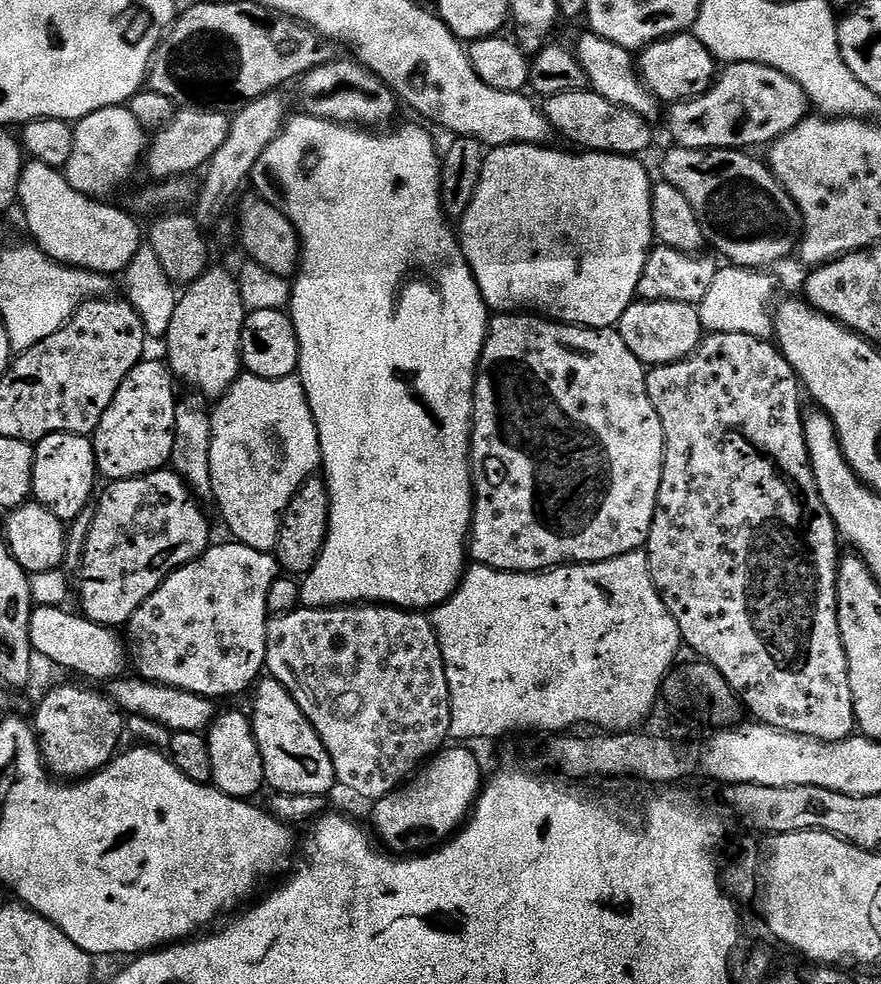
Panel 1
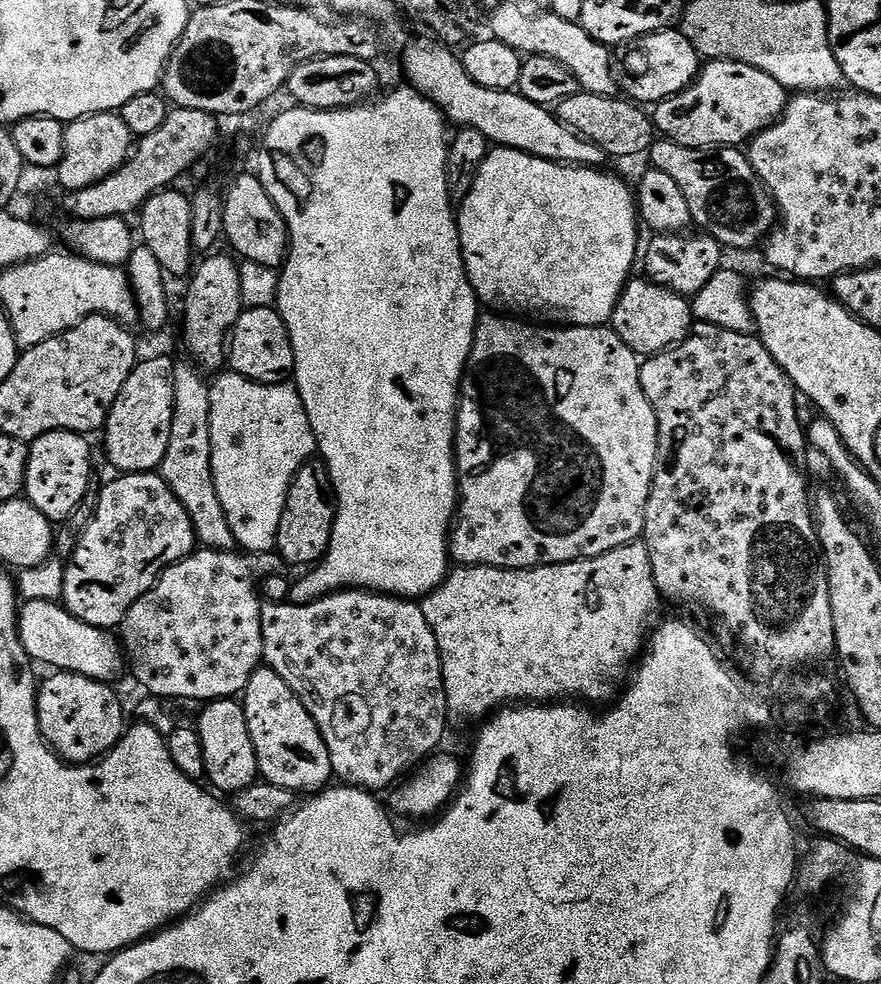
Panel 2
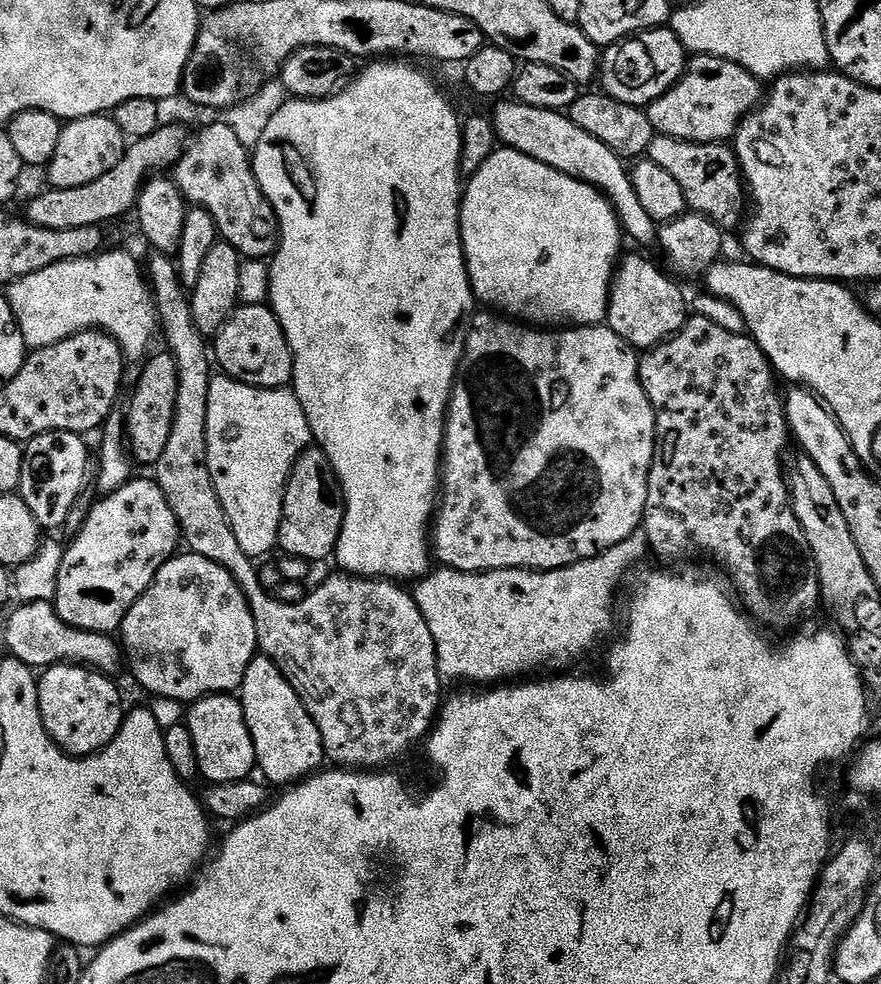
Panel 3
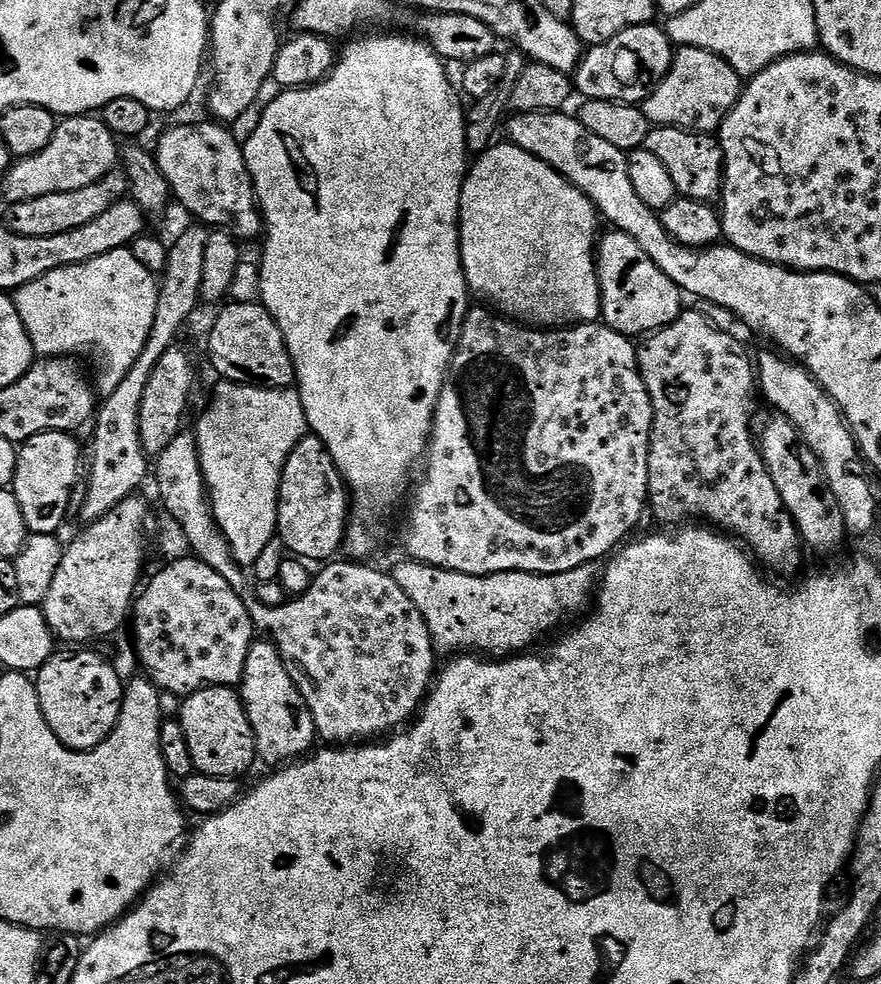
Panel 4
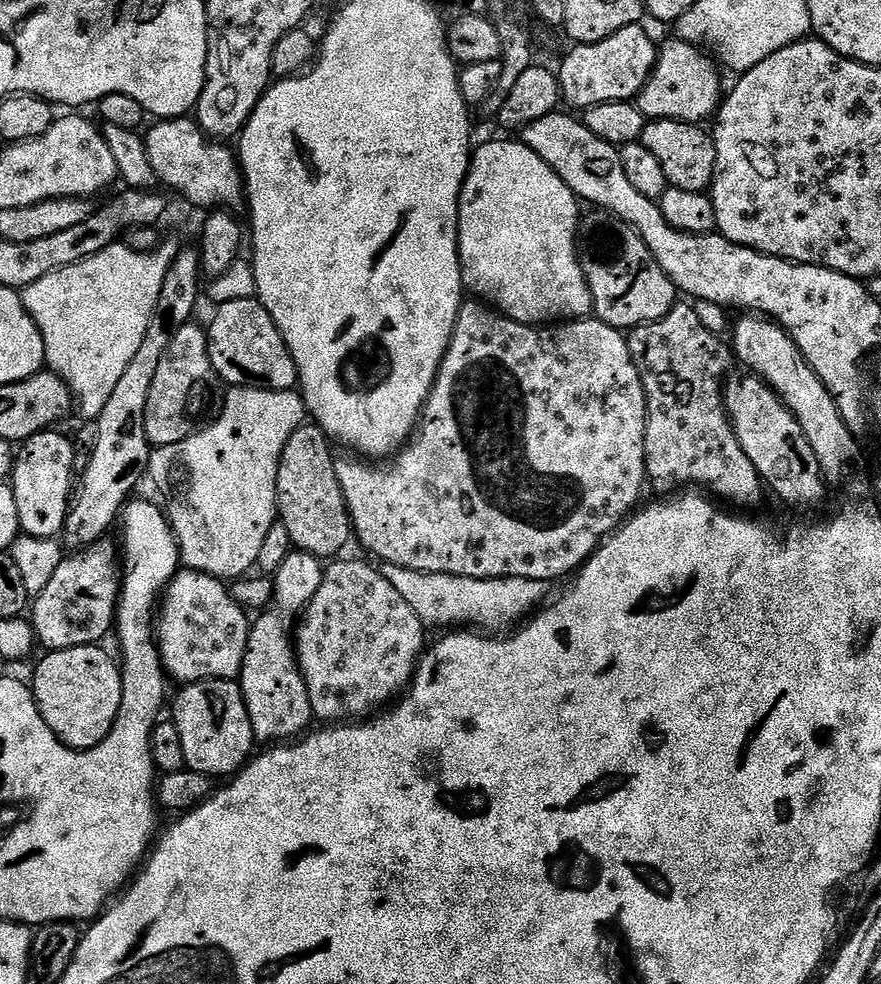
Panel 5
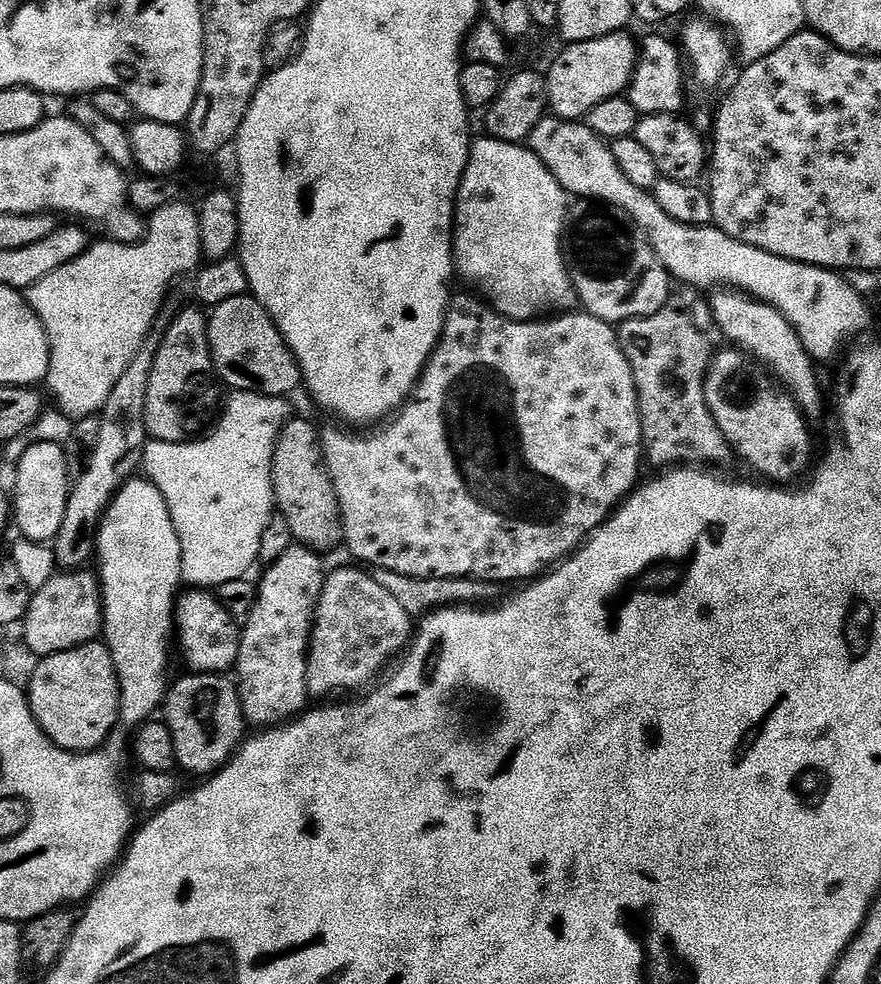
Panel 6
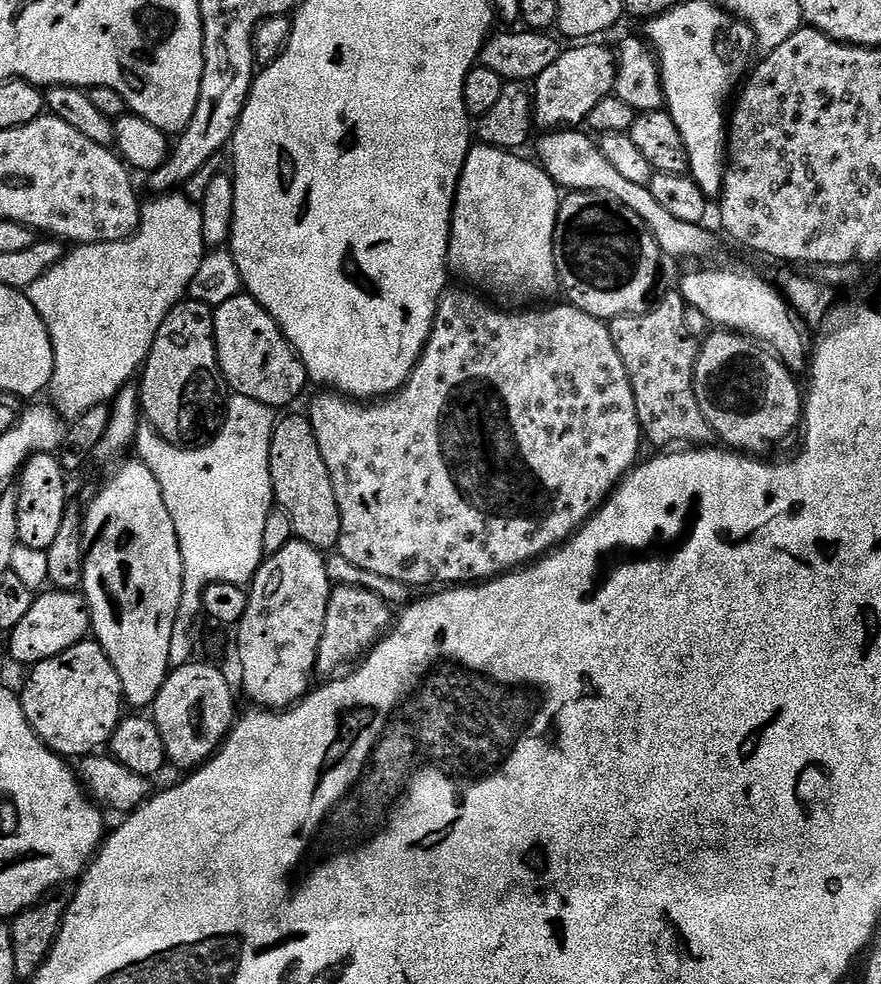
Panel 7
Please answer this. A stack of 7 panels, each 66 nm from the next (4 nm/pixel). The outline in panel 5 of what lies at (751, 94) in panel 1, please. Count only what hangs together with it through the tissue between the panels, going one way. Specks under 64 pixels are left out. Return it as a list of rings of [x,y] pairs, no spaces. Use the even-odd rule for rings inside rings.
[[[679,38],[671,39],[659,45],[650,78],[634,103],[648,120],[680,120],[683,124],[703,125],[703,120],[711,121],[715,117],[722,103],[721,69],[711,55],[703,56],[697,45],[687,44]]]

